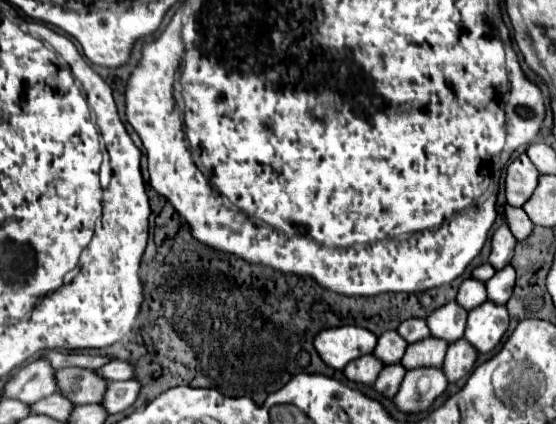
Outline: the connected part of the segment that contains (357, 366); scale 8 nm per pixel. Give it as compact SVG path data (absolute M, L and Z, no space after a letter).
M366 354L364 358L358 358L356 362L350 362L344 368L344 376L350 382L358 382L358 384L374 384L374 380L378 378L378 372L382 370L380 362L376 362L376 358L372 354Z

